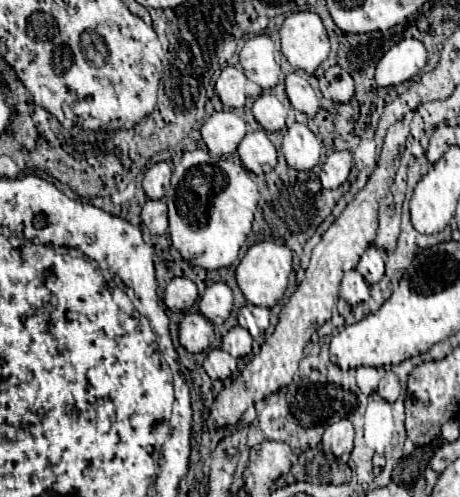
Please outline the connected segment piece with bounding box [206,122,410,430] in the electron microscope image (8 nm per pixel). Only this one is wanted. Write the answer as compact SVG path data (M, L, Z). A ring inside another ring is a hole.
M396 122L388 130L382 152L380 152L380 160L378 160L374 172L370 174L368 184L354 196L354 200L344 208L344 212L324 232L320 244L312 250L312 258L306 268L306 278L298 284L298 290L284 304L274 332L264 340L264 344L260 346L260 352L246 364L246 368L216 396L216 400L210 408L210 414L206 418L208 430L218 430L218 428L224 428L230 424L238 424L242 414L252 404L266 400L280 388L292 383L292 374L298 370L302 350L310 342L312 332L332 316L344 270L355 269L362 252L372 244L372 238L376 234L376 210L378 210L382 196L386 196L386 192L394 180L394 174L398 170L398 160L404 150L404 142L406 142L408 134L410 134L410 128L404 122Z

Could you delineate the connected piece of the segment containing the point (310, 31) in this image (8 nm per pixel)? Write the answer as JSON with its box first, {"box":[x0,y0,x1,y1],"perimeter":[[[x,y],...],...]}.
{"box":[280,12,330,72],"perimeter":[[[314,12],[290,14],[280,26],[280,40],[286,60],[304,72],[314,72],[330,52],[326,28]]]}

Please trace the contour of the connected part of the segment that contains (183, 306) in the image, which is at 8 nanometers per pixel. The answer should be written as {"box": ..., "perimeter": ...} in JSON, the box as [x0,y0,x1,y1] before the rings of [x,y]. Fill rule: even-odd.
{"box":[164,278,198,312],"perimeter":[[[174,278],[164,290],[164,304],[172,312],[186,312],[194,306],[198,298],[198,288],[188,278]]]}

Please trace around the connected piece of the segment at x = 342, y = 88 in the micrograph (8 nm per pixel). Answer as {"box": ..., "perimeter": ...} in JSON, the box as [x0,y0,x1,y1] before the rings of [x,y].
{"box":[320,66,354,104],"perimeter":[[[332,66],[320,78],[320,90],[322,90],[324,98],[344,104],[354,96],[354,80],[344,68]]]}

